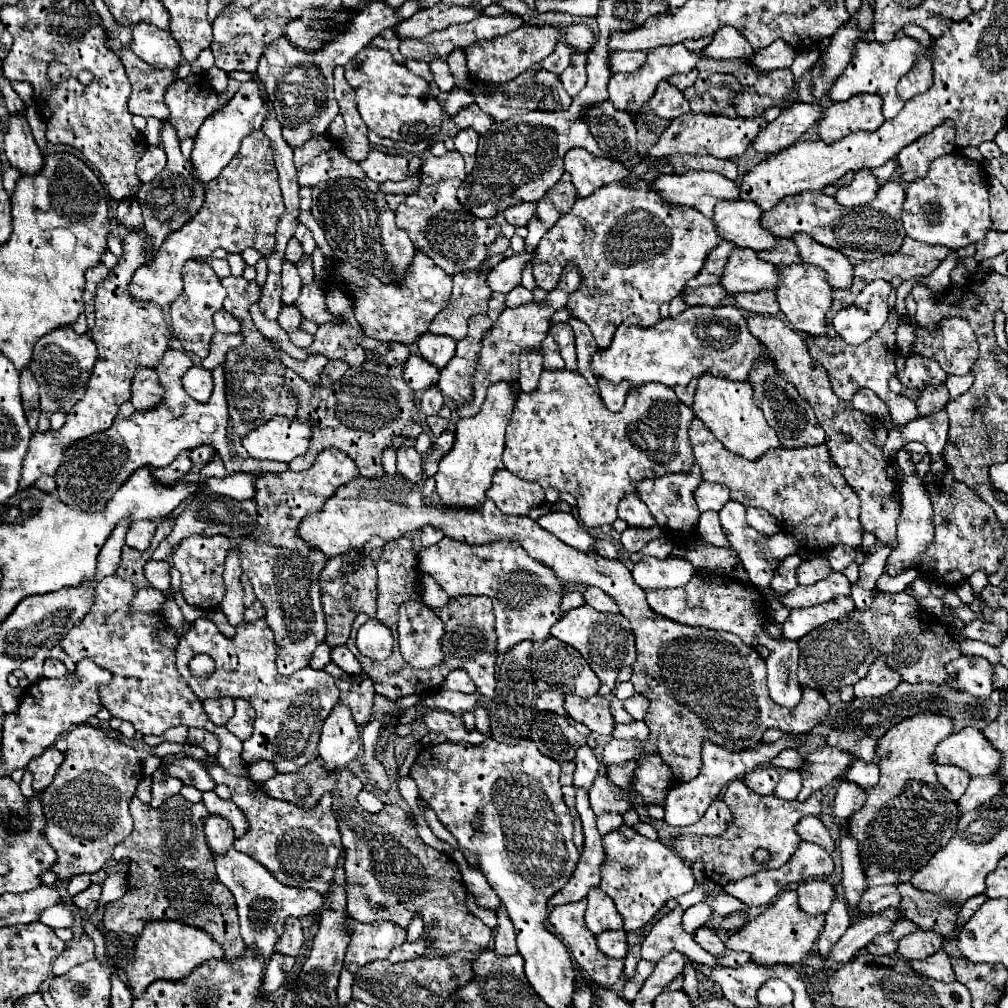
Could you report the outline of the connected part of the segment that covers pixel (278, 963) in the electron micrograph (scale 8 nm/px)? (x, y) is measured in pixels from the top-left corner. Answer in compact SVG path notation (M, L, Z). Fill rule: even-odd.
M274 954L264 970L264 980L262 980L262 988L260 988L260 998L268 998L268 994L276 992L284 982L286 976L290 974L292 966L294 966L296 958L290 956L282 956L282 954Z

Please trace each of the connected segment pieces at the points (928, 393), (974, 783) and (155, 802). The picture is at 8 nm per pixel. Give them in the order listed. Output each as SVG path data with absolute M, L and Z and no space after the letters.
M930 386L920 390L918 398L916 398L916 408L920 414L932 414L932 412L940 412L944 410L944 406L948 404L948 390L946 386Z
M984 776L984 778L972 778L966 792L958 800L958 812L966 814L984 802L988 802L992 796L998 794L1002 782L996 776Z
M154 772L152 774L152 806L158 808L166 798L178 794L182 788L182 782L174 776L166 776L166 772Z

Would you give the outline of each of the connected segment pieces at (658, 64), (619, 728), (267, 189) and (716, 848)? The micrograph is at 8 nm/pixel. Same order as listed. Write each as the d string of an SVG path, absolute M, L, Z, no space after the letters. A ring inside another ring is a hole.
M684 44L652 48L652 50L648 50L646 62L644 62L636 72L630 72L630 74L614 74L614 76L610 78L610 84L608 84L610 100L612 100L614 106L620 108L620 110L626 110L628 104L632 102L632 104L634 104L634 110L638 112L638 110L644 106L644 102L650 100L650 96L654 94L654 90L656 90L656 86L658 86L660 80L666 80L666 78L670 78L672 74L690 72L690 70L696 66L698 60L700 60L698 54L690 54Z
M630 722L630 724L616 724L614 726L614 732L612 732L614 738L624 738L624 740L646 740L648 738L648 728L644 722Z
M262 130L250 132L220 176L208 182L204 188L206 200L198 214L192 216L192 220L188 220L180 230L174 230L170 236L166 236L152 262L136 270L130 284L130 292L136 300L156 302L162 308L170 306L182 294L182 266L188 260L206 260L216 248L238 254L246 248L256 248L262 256L274 250L276 224L284 214L284 202L278 172L274 168L272 148Z
M734 780L724 792L724 802L728 804L728 808L734 814L734 824L730 824L722 836L714 836L714 838L710 838L710 836L676 836L670 844L682 860L686 860L686 862L702 860L706 878L710 878L716 884L728 884L730 880L746 878L754 872L760 872L760 868L772 870L772 868L786 864L788 858L792 856L792 852L796 850L796 846L800 844L800 838L798 838L794 826L798 824L800 818L804 818L808 814L820 816L822 792L814 792L804 802L798 802L798 800L786 802L772 794L760 796L760 794L748 790L748 786L742 780ZM758 848L764 848L770 852L770 860L766 864L754 862L752 854Z

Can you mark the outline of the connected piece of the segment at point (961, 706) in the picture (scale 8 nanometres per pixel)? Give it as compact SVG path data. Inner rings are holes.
M902 682L898 688L882 698L854 698L848 704L838 706L836 714L832 716L832 728L838 732L854 732L856 736L870 736L870 738L882 738L888 728L894 724L900 724L902 720L916 716L918 712L938 712L944 716L950 716L954 720L954 732L960 732L962 728L978 728L982 730L990 720L998 718L998 704L994 704L990 698L982 700L976 696L970 696L968 692L958 692L950 688L948 684L908 684Z

